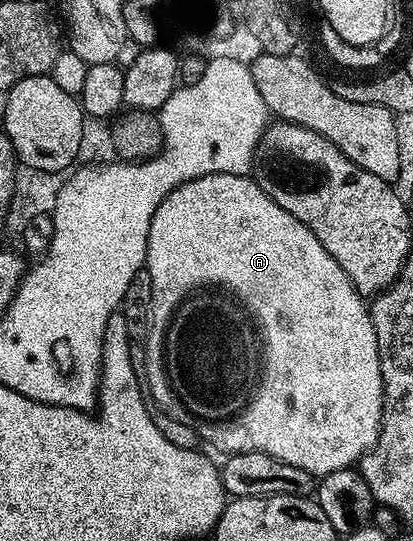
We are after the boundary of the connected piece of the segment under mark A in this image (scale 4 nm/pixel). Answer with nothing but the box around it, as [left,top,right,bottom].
[143,172,385,478]

